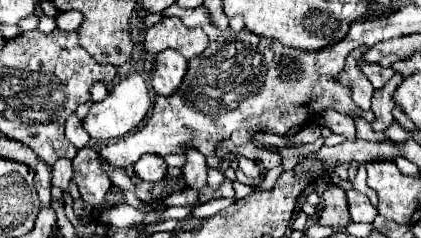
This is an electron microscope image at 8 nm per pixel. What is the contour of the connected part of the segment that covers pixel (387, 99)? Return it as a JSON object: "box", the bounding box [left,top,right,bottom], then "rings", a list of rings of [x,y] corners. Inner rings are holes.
{"box":[372,72,404,130],"rings":[[[396,72],[396,74],[388,80],[388,84],[386,84],[384,88],[374,90],[374,96],[372,96],[372,112],[376,114],[376,120],[374,120],[374,124],[372,124],[374,130],[386,130],[386,128],[392,124],[392,120],[394,120],[394,116],[392,116],[392,108],[394,108],[392,94],[394,94],[394,90],[398,88],[398,84],[400,84],[402,80],[404,80],[402,74]]]}

